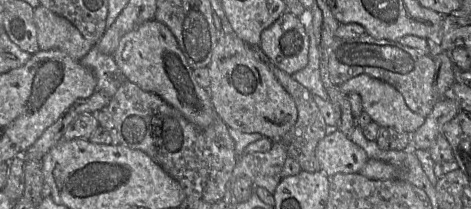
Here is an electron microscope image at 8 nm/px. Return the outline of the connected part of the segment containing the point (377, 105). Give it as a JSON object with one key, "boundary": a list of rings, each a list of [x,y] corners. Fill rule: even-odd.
{"boundary":[[[363,74],[340,87],[346,93],[358,93],[372,121],[383,127],[413,134],[426,121],[426,116],[408,107],[404,96],[395,86],[380,79]]]}

